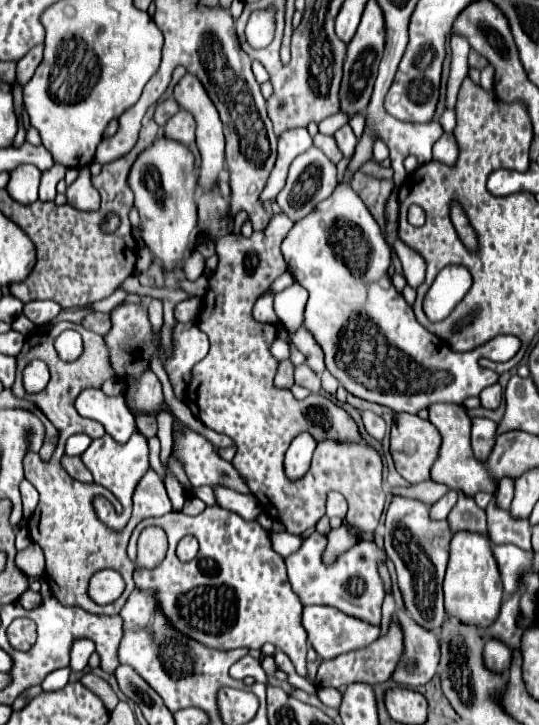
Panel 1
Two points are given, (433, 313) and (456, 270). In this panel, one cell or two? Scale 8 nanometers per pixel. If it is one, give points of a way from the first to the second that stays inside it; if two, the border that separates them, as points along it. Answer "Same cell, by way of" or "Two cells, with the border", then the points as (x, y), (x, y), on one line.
Same cell, by way of (442, 298)

